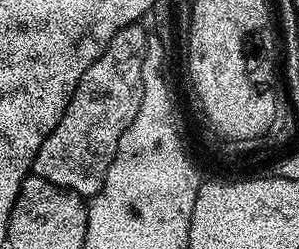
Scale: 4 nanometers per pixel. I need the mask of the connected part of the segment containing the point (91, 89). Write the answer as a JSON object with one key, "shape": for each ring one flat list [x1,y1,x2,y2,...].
{"shape":[[142,25,126,26,117,32,117,36,113,36,113,40,109,40,109,44,105,48,105,52,101,52,101,56,97,56,97,60,93,60,93,64,89,64,89,68,85,72,85,76,81,76,81,80,77,84,77,88,73,92,73,96,69,100,69,104,65,108,65,112,61,116,61,120,57,124,57,128,53,128,53,132,49,132,49,136,45,140,45,144,41,144,41,148,37,152,37,156,31,165,31,174,41,180,49,180,55,186,60,186,63,190,72,190,74,194,79,195,84,200,90,200,103,189,103,181,109,172,109,164,113,164,113,156,117,156,117,144,121,140,121,136,125,132,125,128,129,128,129,124,133,124,133,116,137,116,137,112,141,108,141,96,143,95,143,81,141,80,141,68,143,61,147,55,148,31,142,30]]}

